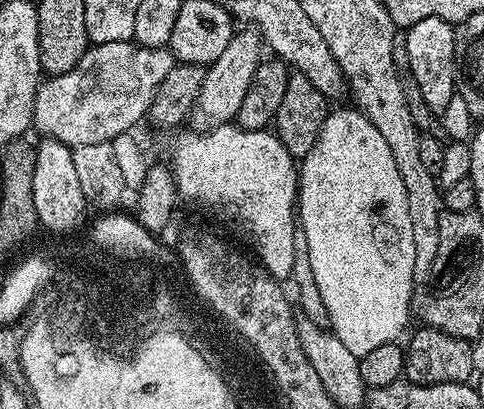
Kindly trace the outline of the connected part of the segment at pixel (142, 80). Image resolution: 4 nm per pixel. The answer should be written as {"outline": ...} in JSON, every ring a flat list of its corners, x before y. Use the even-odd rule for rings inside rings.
{"outline":[[111,41,110,43,95,43,87,48,83,53,80,61,72,67,67,73,62,75,50,75,42,78,37,85,35,93,35,101,33,102,33,127,41,130,40,133,46,139,54,139,60,143,67,144,68,147,78,147,79,145,89,145,95,143,111,143,115,137,125,132,132,132,135,125,140,119,144,120,149,113,149,105,153,100,153,91,159,87,163,81,163,77,167,77,167,73,171,73,171,69,175,65,172,51,165,47,143,47,136,41]]}

